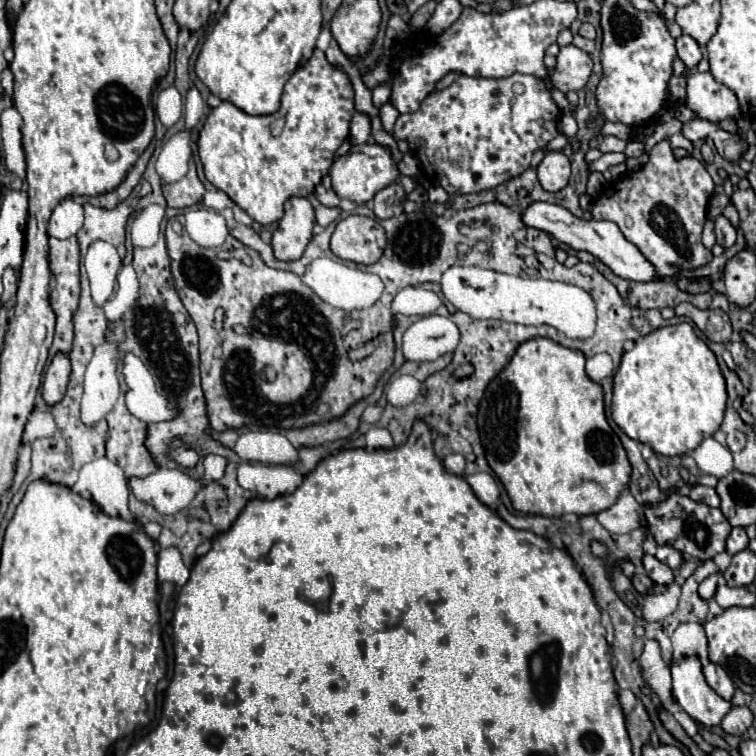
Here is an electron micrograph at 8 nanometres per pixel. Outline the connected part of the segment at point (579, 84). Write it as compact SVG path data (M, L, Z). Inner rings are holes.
M568 44L560 48L558 54L558 64L556 72L552 74L552 86L560 92L570 92L570 90L580 90L586 86L588 78L592 74L592 60L590 56L580 50L574 44Z

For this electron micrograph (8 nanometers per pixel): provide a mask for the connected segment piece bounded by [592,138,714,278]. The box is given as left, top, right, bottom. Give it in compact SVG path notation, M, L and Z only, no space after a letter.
M666 138L654 144L650 150L650 162L644 168L626 172L626 176L594 200L592 218L618 224L624 238L654 264L662 278L666 278L674 276L674 272L684 274L696 270L712 260L712 252L704 248L700 240L712 192L714 184L704 166L696 158L676 164L676 160L672 160L670 140Z

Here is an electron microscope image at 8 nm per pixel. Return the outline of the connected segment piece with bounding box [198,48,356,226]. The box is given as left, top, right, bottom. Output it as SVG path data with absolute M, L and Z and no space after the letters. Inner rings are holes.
M316 48L312 58L286 82L278 112L250 116L224 100L208 114L198 138L204 174L210 184L242 206L252 220L264 226L272 224L282 218L282 206L288 198L312 196L322 176L328 174L334 152L350 136L354 112L354 88L350 78L340 68L332 66L324 52ZM278 118L284 118L284 128L276 136L270 126Z

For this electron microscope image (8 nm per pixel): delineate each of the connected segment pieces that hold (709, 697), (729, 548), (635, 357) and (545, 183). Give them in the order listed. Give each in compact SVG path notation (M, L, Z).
M686 656L670 664L672 670L672 696L682 710L702 726L716 726L732 708L730 702L720 698L702 674L698 656Z
M732 528L728 540L726 540L726 554L734 556L736 552L742 552L744 548L748 548L748 536L744 532L744 528Z
M690 324L658 328L634 342L630 352L624 352L620 368L614 376L612 418L632 438L648 444L660 456L690 454L702 440L710 438L722 424L726 410L726 384L714 352L702 338L696 336Z
M546 152L538 166L538 182L546 192L558 192L568 184L570 160L562 152Z

